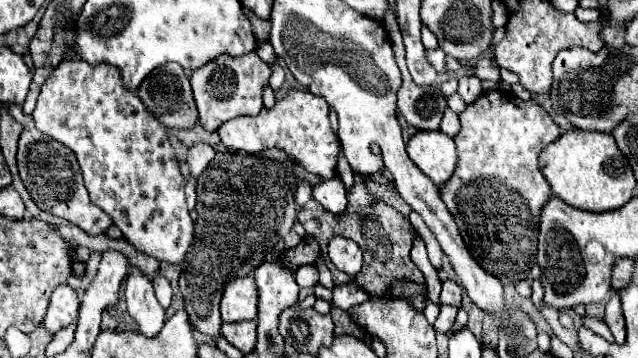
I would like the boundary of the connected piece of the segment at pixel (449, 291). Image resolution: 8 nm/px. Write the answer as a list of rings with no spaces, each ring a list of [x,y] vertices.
[[[446,279],[442,283],[442,293],[440,293],[440,301],[444,305],[454,305],[460,307],[460,297],[462,297],[462,287],[458,281],[454,279]]]

